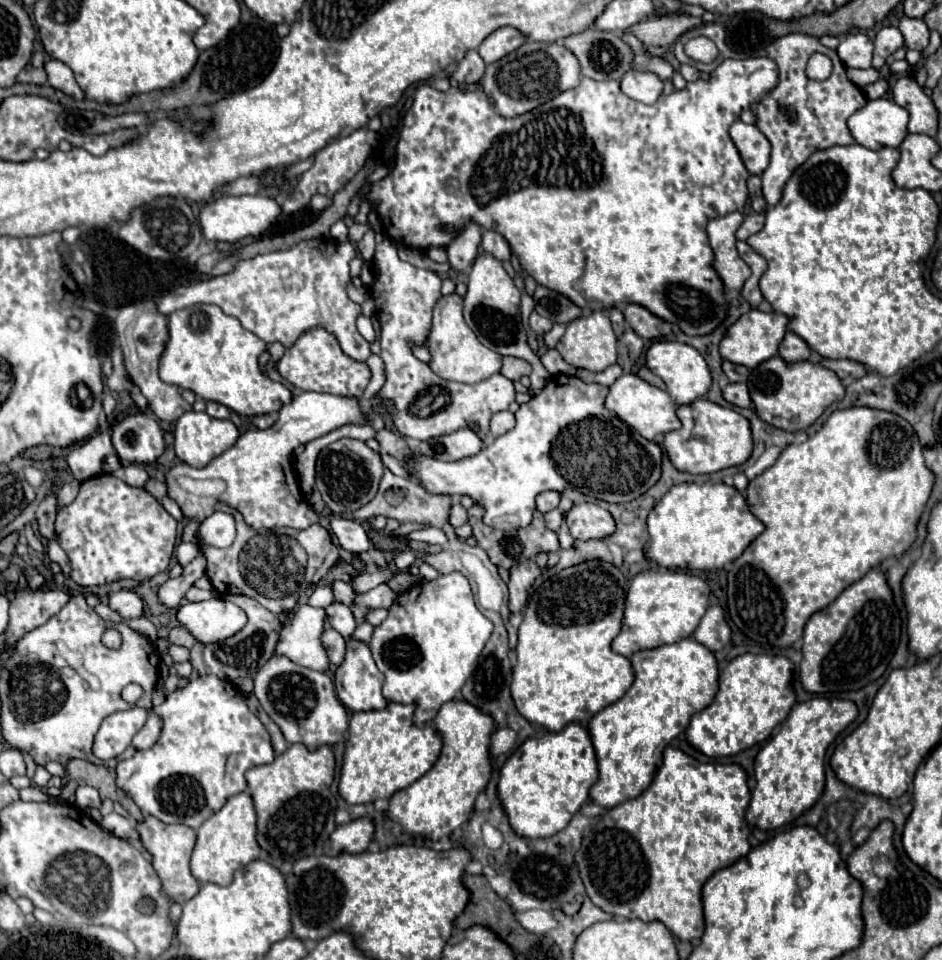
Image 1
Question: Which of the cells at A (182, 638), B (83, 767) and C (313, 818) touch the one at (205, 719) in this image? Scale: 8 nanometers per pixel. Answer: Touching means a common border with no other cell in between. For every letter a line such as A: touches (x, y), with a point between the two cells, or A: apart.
A: apart
B: touches (126, 793)
C: touches (253, 767)

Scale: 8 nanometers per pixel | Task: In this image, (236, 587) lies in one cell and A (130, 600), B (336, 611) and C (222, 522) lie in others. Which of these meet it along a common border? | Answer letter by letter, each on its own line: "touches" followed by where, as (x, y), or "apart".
A: apart
B: apart
C: touches (234, 538)

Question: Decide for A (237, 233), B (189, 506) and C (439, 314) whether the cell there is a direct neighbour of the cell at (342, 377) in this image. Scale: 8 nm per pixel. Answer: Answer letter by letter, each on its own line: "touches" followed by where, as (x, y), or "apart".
A: apart
B: touches (329, 393)
C: apart

